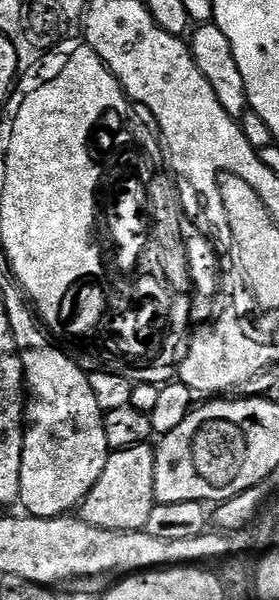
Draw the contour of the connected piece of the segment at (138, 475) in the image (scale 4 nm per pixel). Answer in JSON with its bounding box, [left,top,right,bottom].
[80,444,156,531]

